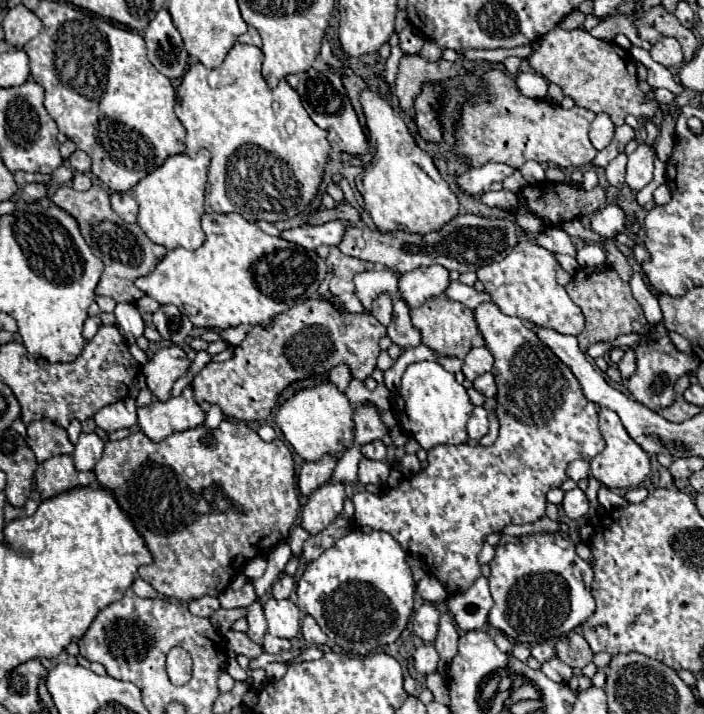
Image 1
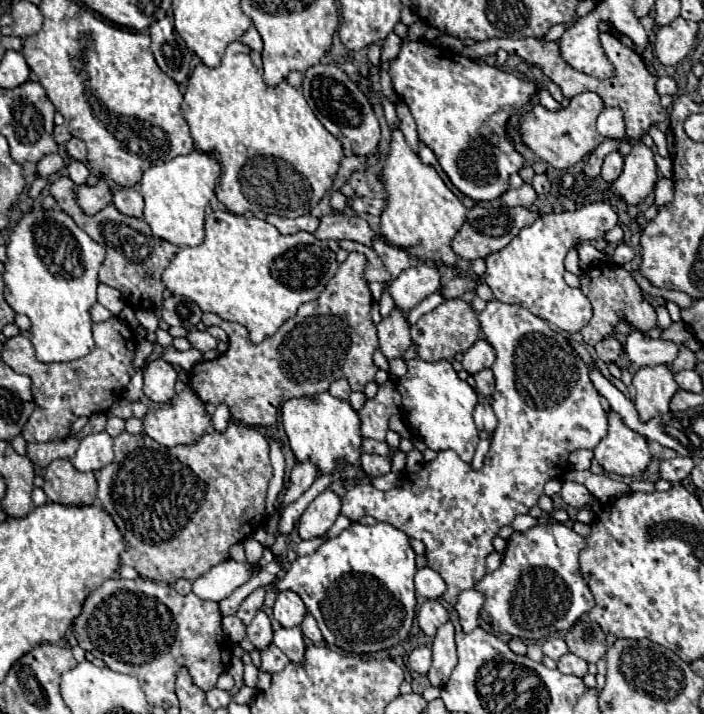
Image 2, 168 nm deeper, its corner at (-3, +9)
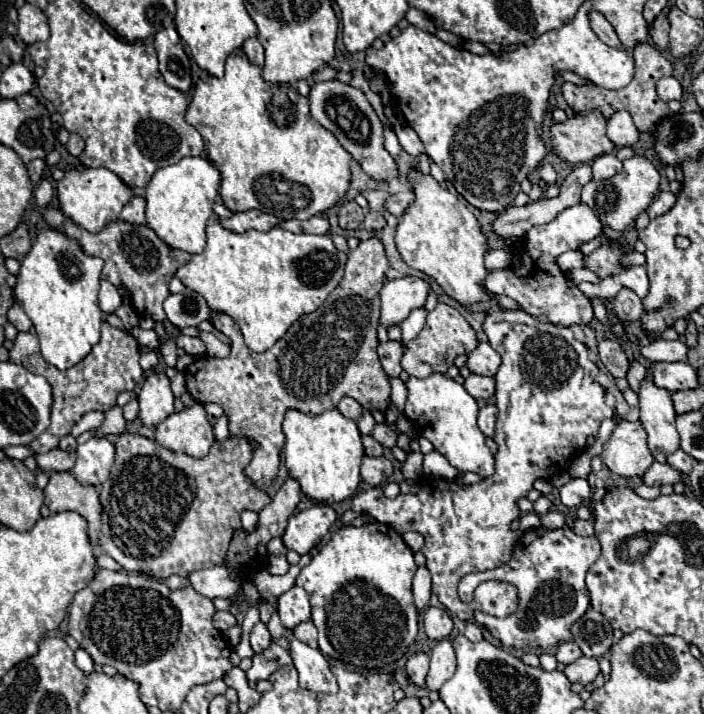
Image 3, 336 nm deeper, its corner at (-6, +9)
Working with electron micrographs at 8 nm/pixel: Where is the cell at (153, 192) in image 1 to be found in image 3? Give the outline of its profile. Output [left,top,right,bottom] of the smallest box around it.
[146,157,220,255]

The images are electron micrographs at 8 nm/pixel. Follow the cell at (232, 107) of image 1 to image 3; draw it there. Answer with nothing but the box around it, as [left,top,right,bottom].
[186,49,352,219]

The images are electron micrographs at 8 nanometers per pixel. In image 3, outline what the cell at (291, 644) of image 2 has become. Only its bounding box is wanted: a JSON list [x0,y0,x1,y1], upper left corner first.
[290,639,338,693]

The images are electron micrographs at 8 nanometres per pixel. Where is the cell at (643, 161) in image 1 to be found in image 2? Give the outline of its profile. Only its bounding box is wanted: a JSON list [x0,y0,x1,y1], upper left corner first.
[609,141,657,205]

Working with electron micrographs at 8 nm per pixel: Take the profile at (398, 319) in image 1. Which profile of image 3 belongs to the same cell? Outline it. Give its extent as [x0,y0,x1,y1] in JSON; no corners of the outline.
[378,341,404,377]

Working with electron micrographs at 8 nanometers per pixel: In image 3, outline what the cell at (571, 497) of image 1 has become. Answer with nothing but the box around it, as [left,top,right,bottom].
[560,479,590,507]

